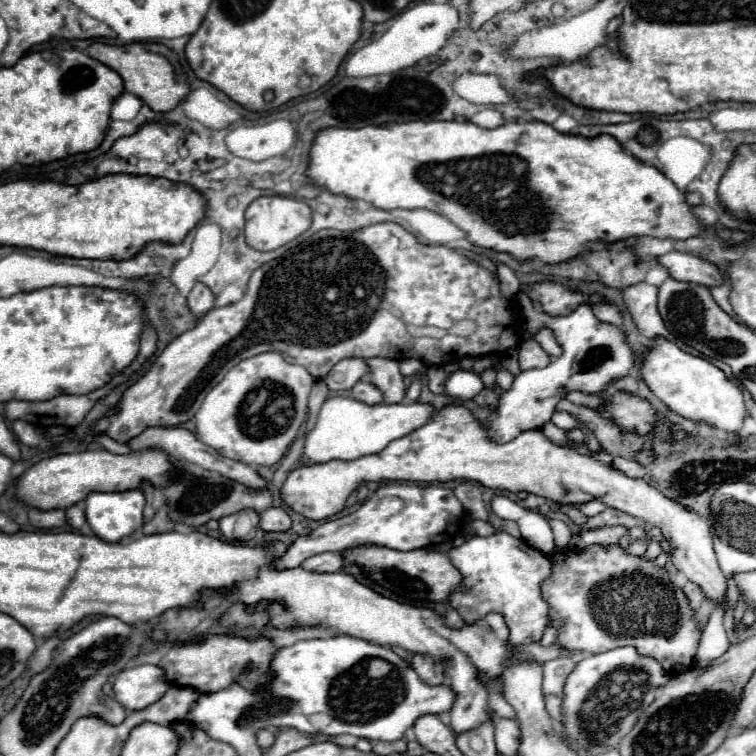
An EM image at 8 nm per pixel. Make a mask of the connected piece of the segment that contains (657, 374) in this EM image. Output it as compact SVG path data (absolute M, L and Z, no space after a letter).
M657 338L657 346L649 350L647 358L641 362L641 374L655 398L685 420L707 424L719 432L737 434L749 416L749 408L745 406L745 388L739 382L727 378L709 360L691 356L665 338Z

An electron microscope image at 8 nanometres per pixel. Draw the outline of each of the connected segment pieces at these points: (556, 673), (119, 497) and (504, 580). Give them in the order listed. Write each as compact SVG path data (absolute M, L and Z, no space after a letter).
M559 656L543 664L543 694L563 694L567 674L573 670L575 660L571 656Z
M141 490L91 492L85 504L87 524L103 542L119 542L143 526L145 496Z
M507 532L493 536L473 536L449 550L453 566L461 572L461 588L449 595L449 604L467 624L475 624L489 612L505 618L509 646L539 642L547 628L547 602L541 598L541 582L551 574L551 560L541 550Z

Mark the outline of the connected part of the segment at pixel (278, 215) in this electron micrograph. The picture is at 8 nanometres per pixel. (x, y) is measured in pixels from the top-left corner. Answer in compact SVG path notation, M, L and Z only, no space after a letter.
M263 196L257 198L245 214L245 236L247 236L247 244L255 250L277 250L283 244L291 242L293 238L301 236L309 226L311 226L311 208L295 198L289 196Z

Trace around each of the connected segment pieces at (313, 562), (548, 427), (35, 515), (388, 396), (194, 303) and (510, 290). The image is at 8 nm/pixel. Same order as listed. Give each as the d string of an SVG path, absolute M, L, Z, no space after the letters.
M323 552L319 556L311 556L303 560L301 568L307 572L319 572L319 574L329 574L329 572L339 572L343 568L343 556L339 552Z
M551 422L543 426L543 434L545 434L551 442L555 442L555 444L561 444L561 446L571 446L571 442L569 442L569 440L567 440L567 436L565 436L565 432L563 432L561 428L553 426Z
M29 510L29 522L33 528L39 530L51 530L51 528L61 528L65 524L65 510Z
M367 358L365 360L369 364L369 376L371 382L383 392L385 396L385 404L397 404L405 398L405 384L403 384L403 376L399 372L399 364L391 358Z
M197 282L195 288L187 296L187 302L189 302L189 308L191 308L191 312L195 316L203 316L207 310L213 308L215 296L213 296L213 292L203 282Z
M497 264L497 276L501 280L501 294L503 298L513 298L517 292L519 292L519 278L517 274L505 266L505 264Z

